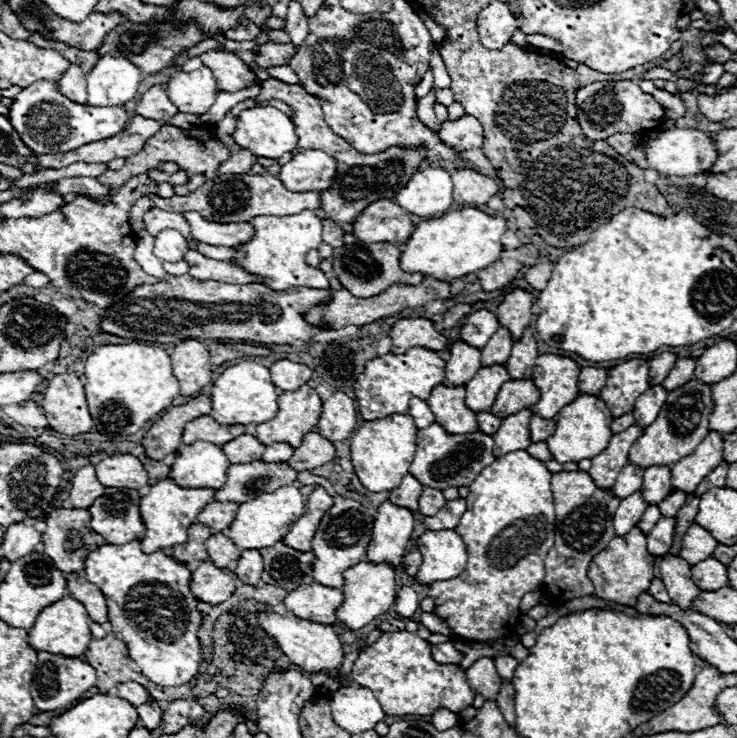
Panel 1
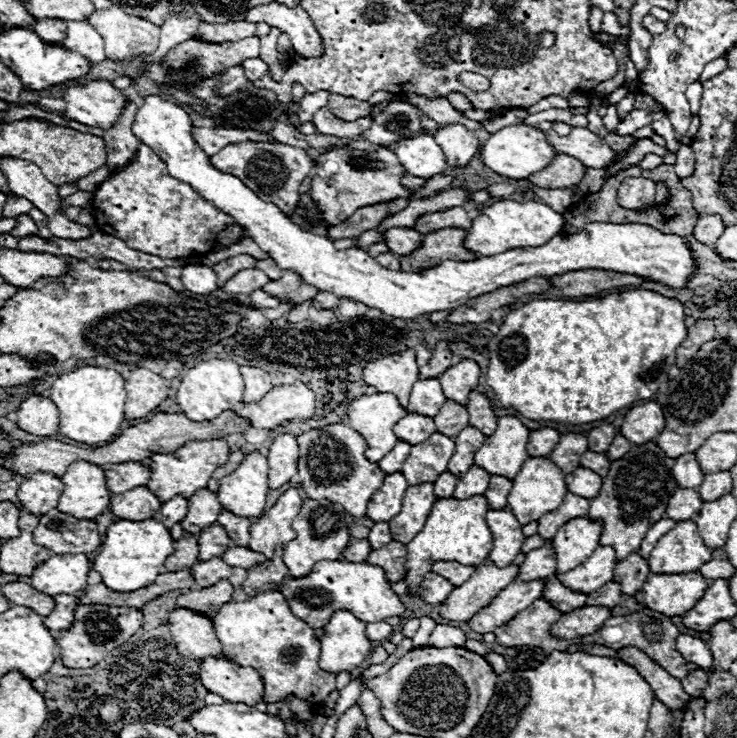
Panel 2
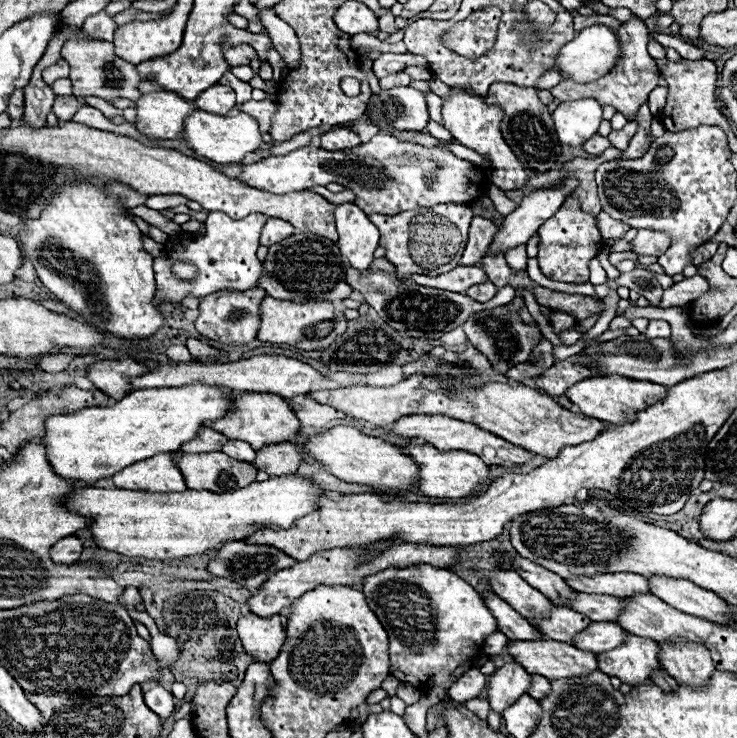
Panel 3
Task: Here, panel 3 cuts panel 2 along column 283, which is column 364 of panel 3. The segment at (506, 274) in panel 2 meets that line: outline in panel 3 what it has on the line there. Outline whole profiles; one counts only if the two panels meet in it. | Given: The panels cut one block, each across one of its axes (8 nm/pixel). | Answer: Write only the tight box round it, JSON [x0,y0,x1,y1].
[334,202,378,270]

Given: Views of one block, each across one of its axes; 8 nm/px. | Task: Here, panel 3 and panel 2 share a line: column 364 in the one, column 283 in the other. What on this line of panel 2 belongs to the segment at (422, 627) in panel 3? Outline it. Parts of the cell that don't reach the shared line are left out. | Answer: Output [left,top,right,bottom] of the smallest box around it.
[278,560,406,630]

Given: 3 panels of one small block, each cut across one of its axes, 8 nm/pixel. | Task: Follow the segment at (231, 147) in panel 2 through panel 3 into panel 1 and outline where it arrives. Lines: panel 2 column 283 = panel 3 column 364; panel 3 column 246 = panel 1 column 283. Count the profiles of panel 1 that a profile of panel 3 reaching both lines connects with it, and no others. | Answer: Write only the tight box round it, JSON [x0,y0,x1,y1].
[280,150,336,192]

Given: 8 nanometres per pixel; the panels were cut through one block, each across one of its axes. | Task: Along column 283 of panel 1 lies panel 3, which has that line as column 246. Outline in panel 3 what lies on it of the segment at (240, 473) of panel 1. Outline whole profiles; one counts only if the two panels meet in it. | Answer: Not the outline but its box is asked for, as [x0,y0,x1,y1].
[178,452,258,494]

